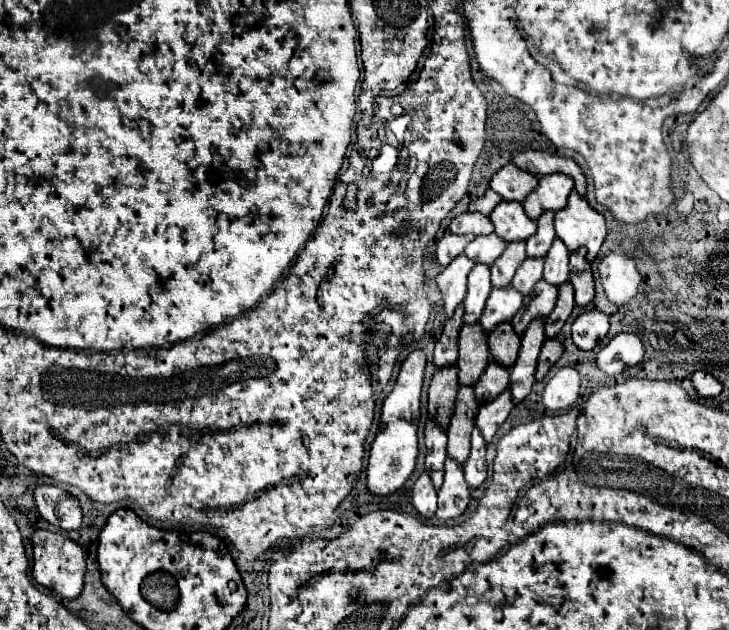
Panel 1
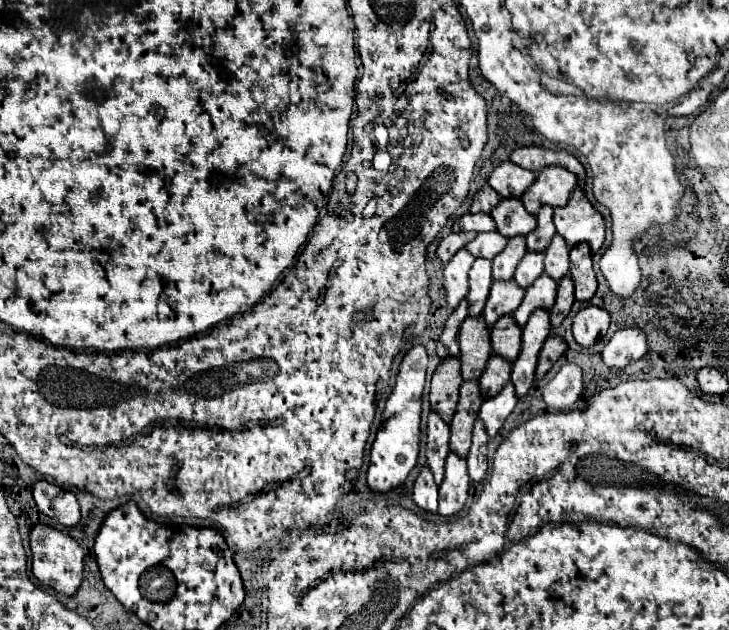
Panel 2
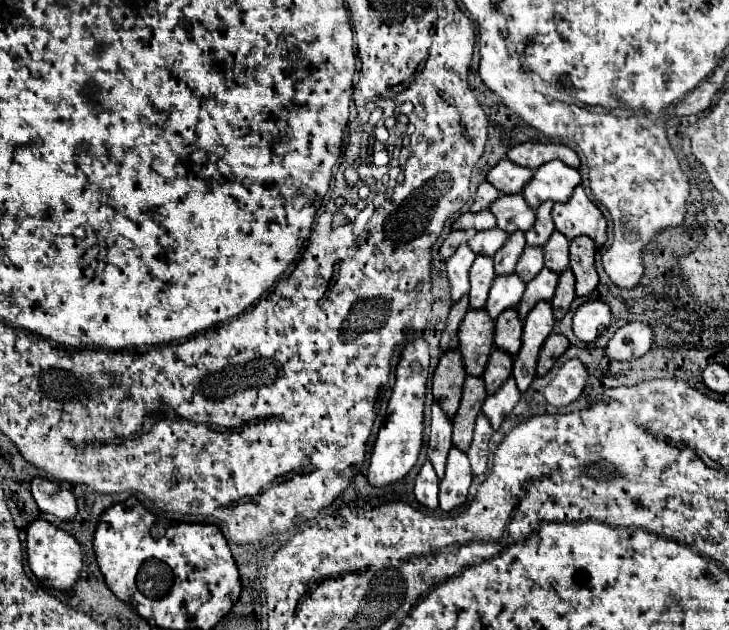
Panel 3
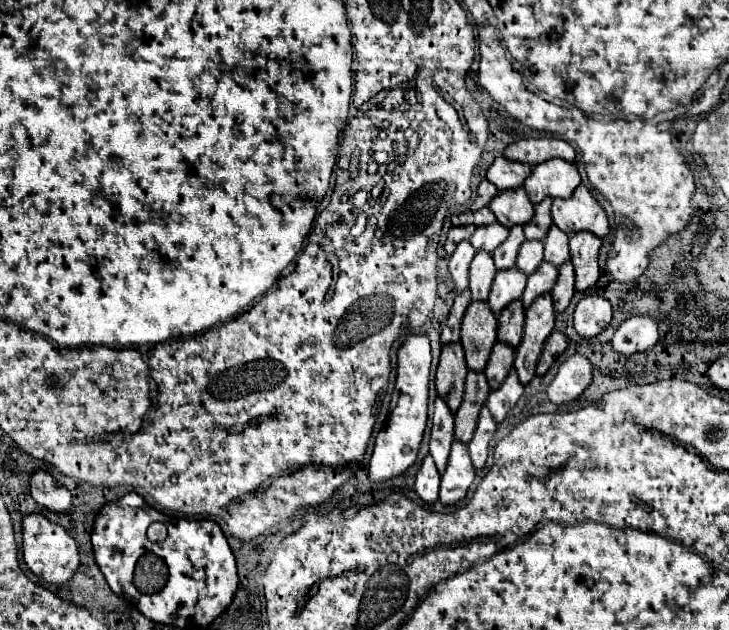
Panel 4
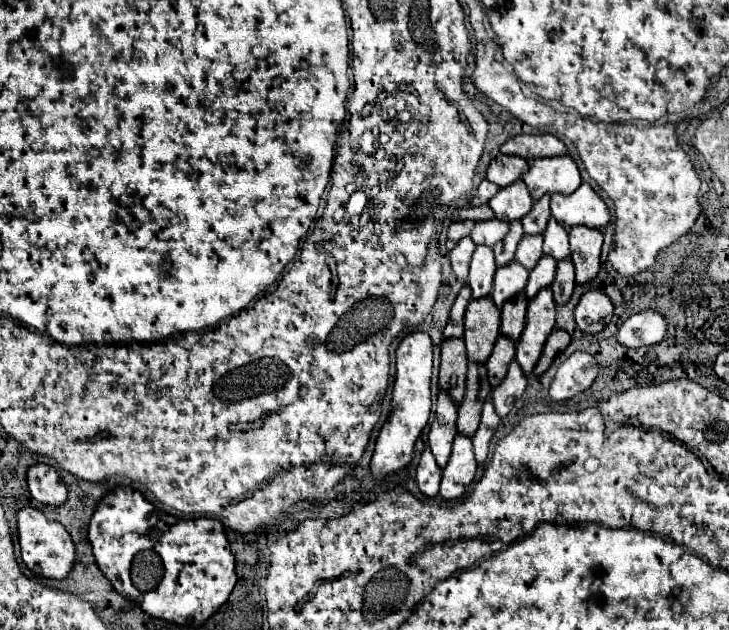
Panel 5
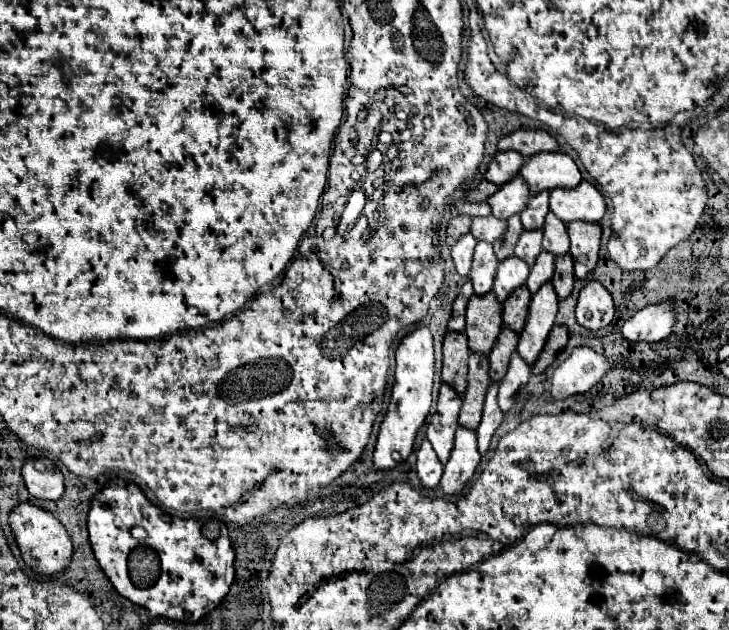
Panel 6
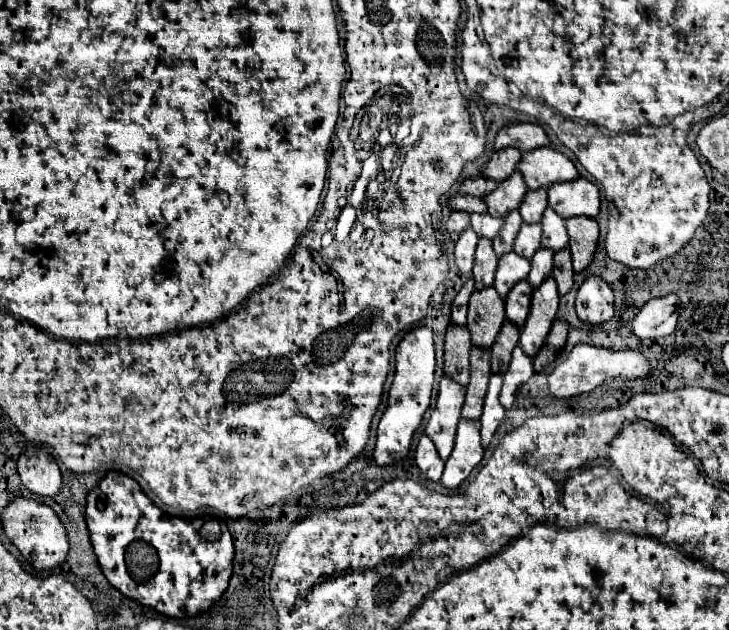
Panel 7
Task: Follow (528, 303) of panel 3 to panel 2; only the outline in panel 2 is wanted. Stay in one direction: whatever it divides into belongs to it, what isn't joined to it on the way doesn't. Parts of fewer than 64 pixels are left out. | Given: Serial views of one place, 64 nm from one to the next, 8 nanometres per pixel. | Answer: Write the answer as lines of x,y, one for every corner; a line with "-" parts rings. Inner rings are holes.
540,276
528,290
526,290
526,296
524,296
524,300
522,300
522,304
520,304
520,308
512,314
514,316
514,320
516,320
516,324
520,326
520,328
524,328
524,324
528,322
528,318
530,318
530,314
534,312
534,310
550,310
552,306
554,306
554,300
556,300
556,288
558,288
558,284
550,278
550,276

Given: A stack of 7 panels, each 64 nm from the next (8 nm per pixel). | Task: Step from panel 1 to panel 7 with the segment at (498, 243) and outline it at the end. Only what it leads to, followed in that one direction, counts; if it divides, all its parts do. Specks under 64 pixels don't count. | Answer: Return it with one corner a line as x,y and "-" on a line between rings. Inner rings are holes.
472,214
470,218
472,218
472,230
480,238
488,238
488,240
494,240
504,226
504,218
494,218
490,214

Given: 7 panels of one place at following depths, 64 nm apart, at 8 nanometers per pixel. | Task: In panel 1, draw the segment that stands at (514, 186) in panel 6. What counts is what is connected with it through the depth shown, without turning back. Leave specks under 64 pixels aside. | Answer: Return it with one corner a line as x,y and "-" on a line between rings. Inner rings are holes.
500,202
490,214
490,220
496,226
496,234
506,242
528,240
536,234
536,222
524,214
520,202

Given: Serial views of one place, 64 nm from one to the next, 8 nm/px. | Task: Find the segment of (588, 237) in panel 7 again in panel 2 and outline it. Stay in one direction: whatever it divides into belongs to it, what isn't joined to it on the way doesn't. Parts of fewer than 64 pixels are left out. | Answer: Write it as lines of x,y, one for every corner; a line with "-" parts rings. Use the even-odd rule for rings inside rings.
588,244
572,246
572,250
570,250
570,276
572,276
574,286
576,286
576,300
578,302
588,302
596,292
596,274
592,270
592,254
590,254

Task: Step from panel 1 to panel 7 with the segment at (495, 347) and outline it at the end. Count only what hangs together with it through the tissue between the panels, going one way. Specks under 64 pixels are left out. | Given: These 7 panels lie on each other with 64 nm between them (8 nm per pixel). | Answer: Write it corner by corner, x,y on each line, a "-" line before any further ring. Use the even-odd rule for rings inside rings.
522,280
520,284
516,284
510,294
506,296
506,318
516,324
518,328
524,326
526,322
526,316
528,316
528,310
530,310
530,300
532,300
532,286

